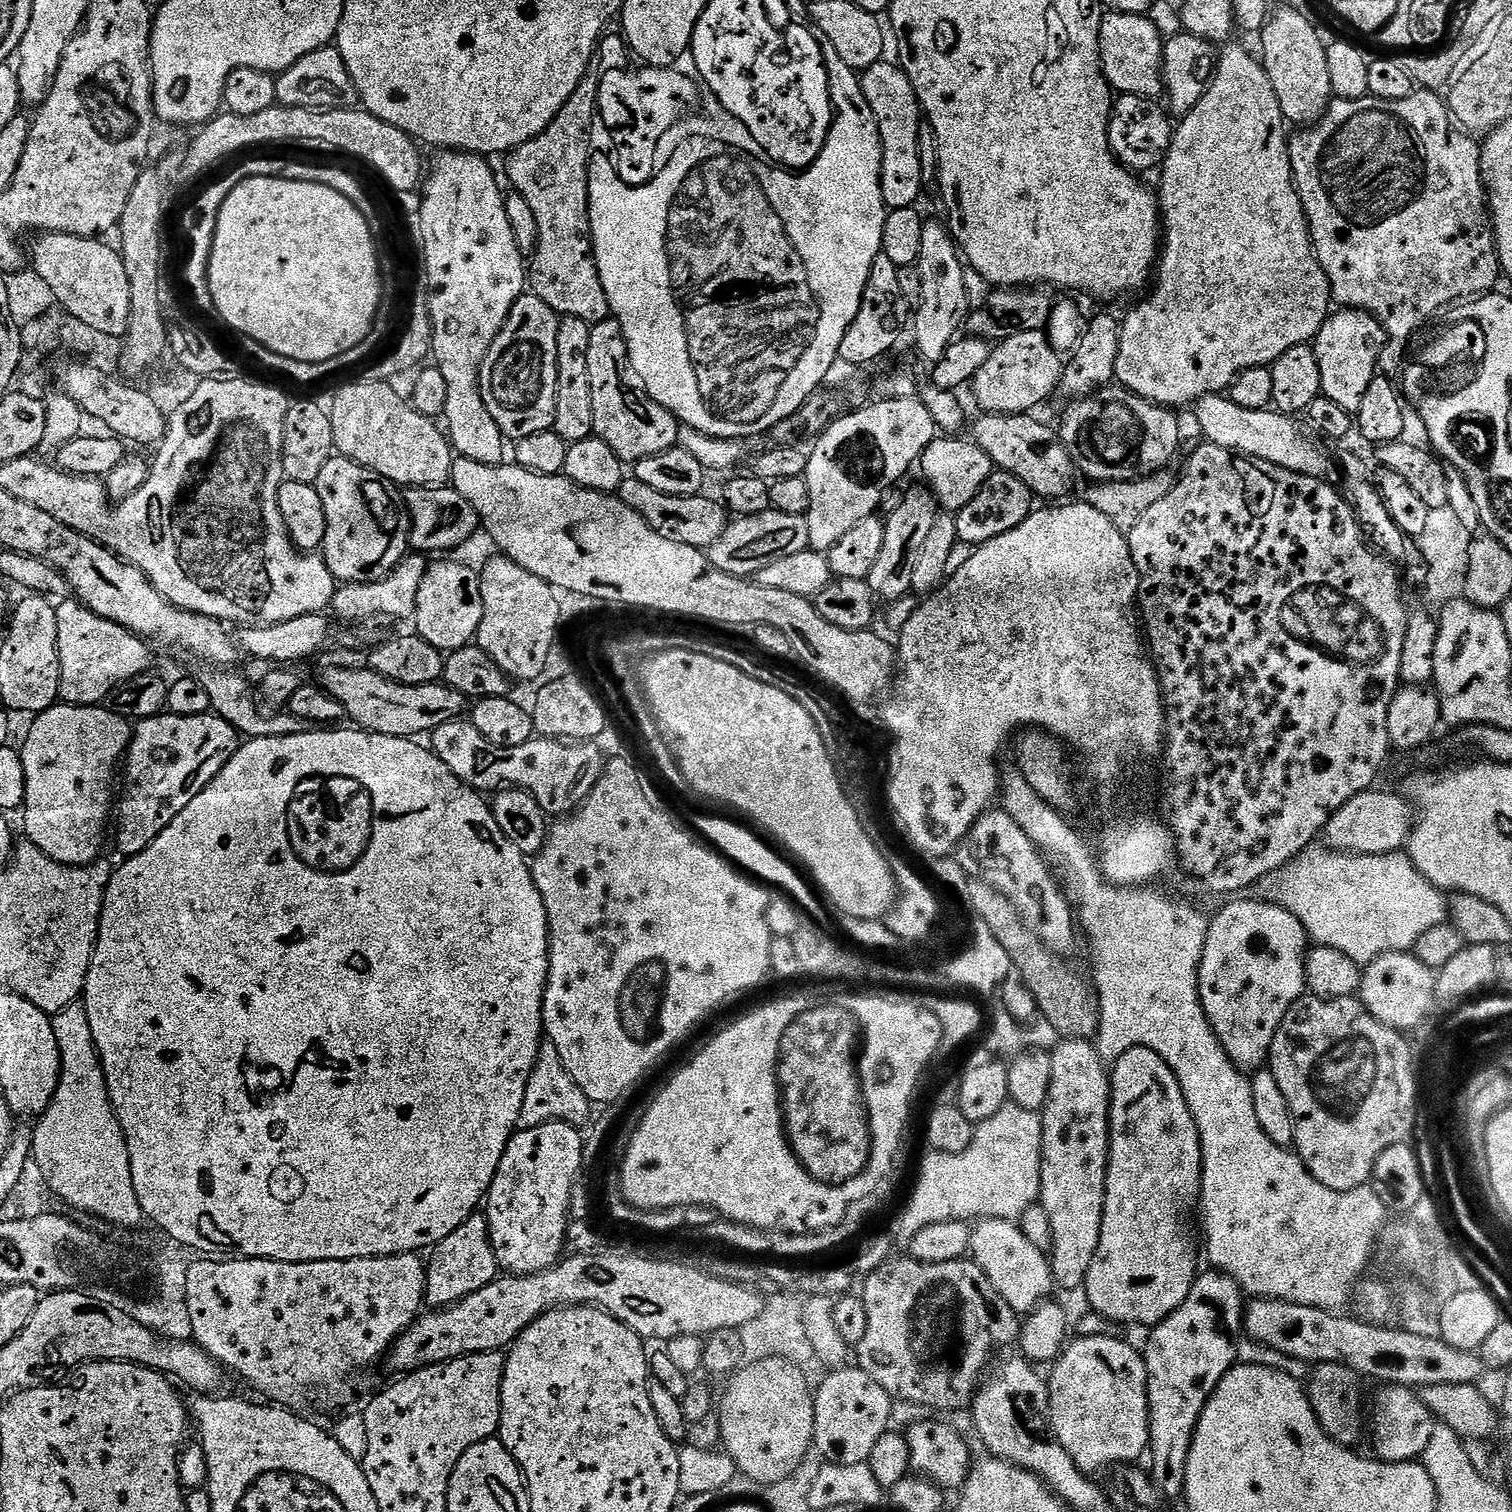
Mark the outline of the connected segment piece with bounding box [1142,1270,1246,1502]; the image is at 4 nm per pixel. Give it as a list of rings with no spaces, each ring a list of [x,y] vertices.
[[[1219,1270],[1207,1271],[1208,1272],[1201,1271],[1199,1275],[1197,1275],[1196,1281],[1192,1284],[1190,1294],[1186,1294],[1182,1306],[1178,1306],[1164,1321],[1155,1325],[1155,1327],[1149,1331],[1152,1333],[1148,1336],[1148,1345],[1142,1348],[1144,1365],[1146,1366],[1146,1374],[1148,1375],[1148,1452],[1150,1453],[1150,1457],[1152,1456],[1150,1475],[1154,1486],[1163,1494],[1165,1501],[1168,1502],[1172,1502],[1172,1500],[1179,1501],[1184,1495],[1184,1487],[1186,1486],[1186,1462],[1190,1458],[1190,1446],[1192,1445],[1192,1439],[1194,1438],[1196,1427],[1200,1421],[1200,1415],[1206,1406],[1206,1402],[1214,1394],[1216,1387],[1222,1382],[1224,1375],[1237,1363],[1238,1340],[1236,1340],[1236,1335],[1241,1335],[1244,1326],[1246,1296],[1245,1293],[1241,1292],[1239,1284],[1237,1284],[1231,1276]]]

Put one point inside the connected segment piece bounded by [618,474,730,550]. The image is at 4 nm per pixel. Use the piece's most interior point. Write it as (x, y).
(698, 521)

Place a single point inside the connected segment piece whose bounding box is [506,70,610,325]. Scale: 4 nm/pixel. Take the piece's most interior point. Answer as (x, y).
(551, 171)

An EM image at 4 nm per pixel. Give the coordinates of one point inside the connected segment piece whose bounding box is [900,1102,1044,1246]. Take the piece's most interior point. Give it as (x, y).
(997, 1177)

